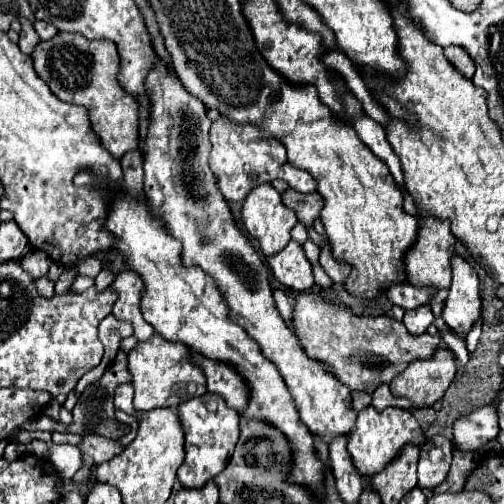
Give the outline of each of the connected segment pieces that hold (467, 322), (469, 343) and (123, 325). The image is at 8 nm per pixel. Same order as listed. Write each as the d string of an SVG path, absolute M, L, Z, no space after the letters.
M460 254L452 256L450 266L452 266L452 286L446 298L446 306L442 310L442 318L452 330L466 334L470 326L478 320L480 312L478 274Z
M480 315L479 320L474 324L474 326L467 334L466 337L467 341L465 340L467 350L468 352L470 352L470 356L472 356L472 352L476 350L480 336L482 334L482 326L483 326L483 319L482 319L482 315Z
M108 316L106 320L100 322L98 336L100 336L102 344L104 344L104 358L102 358L102 362L108 360L108 364L110 364L114 360L116 352L118 352L120 340L132 336L132 326L128 322L116 320L114 316Z

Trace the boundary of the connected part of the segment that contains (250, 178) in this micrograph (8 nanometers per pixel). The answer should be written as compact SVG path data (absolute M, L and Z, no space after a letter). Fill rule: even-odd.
M220 116L216 122L212 122L210 142L210 166L218 178L218 188L228 202L244 202L246 194L250 194L254 186L272 182L276 178L282 178L290 184L290 188L298 192L316 192L314 178L306 170L294 168L288 162L284 146L276 138L262 138L258 130L254 130L254 126L238 126L234 122L228 122L228 118Z

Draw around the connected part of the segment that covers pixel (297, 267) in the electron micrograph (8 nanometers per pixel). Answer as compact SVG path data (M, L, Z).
M294 240L282 252L270 256L268 266L272 268L276 280L288 288L304 292L314 286L312 264L308 262L304 248Z

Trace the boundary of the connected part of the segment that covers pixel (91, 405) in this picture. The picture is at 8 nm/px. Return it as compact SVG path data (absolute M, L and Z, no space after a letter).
M118 352L116 360L110 364L110 368L102 374L102 378L94 384L90 384L78 398L74 410L72 410L72 424L70 432L78 436L86 436L94 432L94 426L102 420L114 420L114 388L122 382L130 382L130 374L126 370L126 354Z

